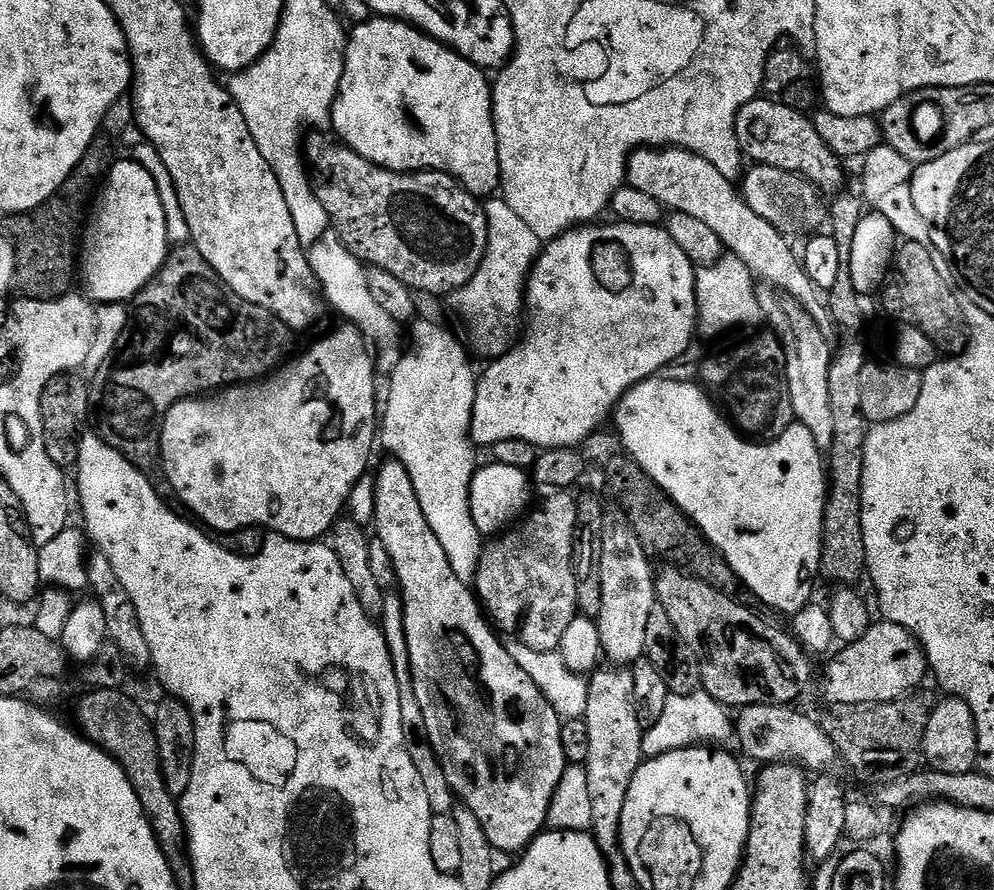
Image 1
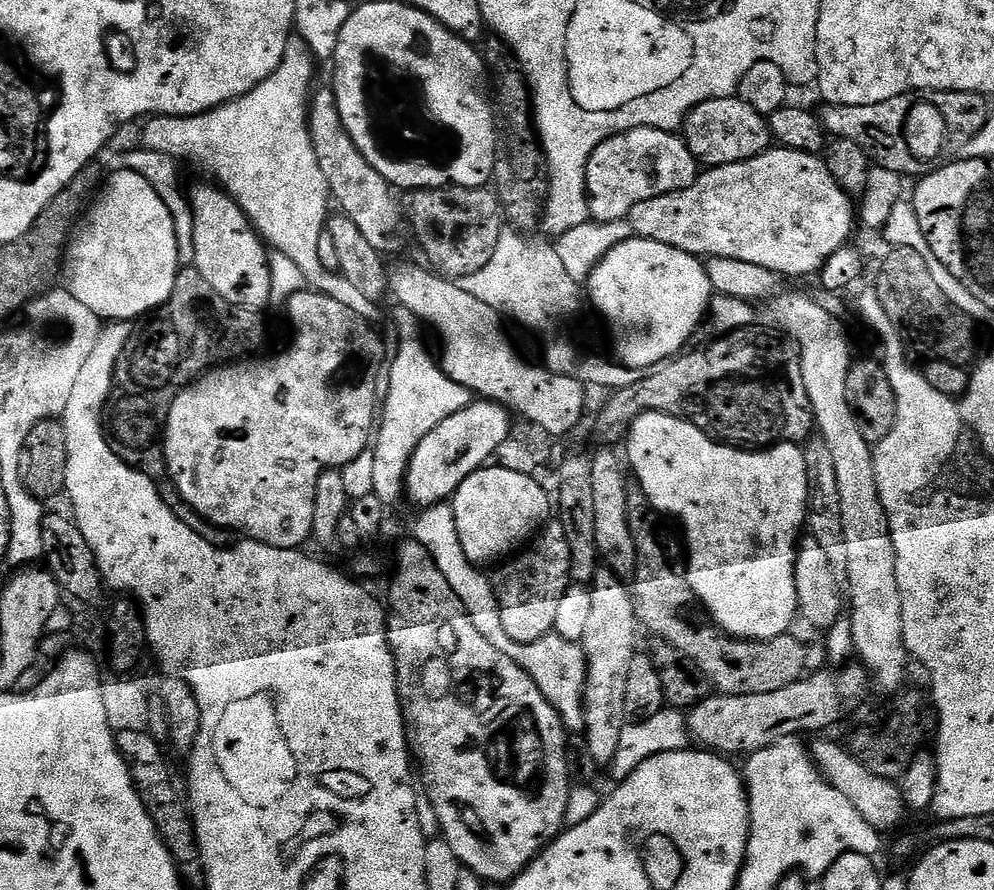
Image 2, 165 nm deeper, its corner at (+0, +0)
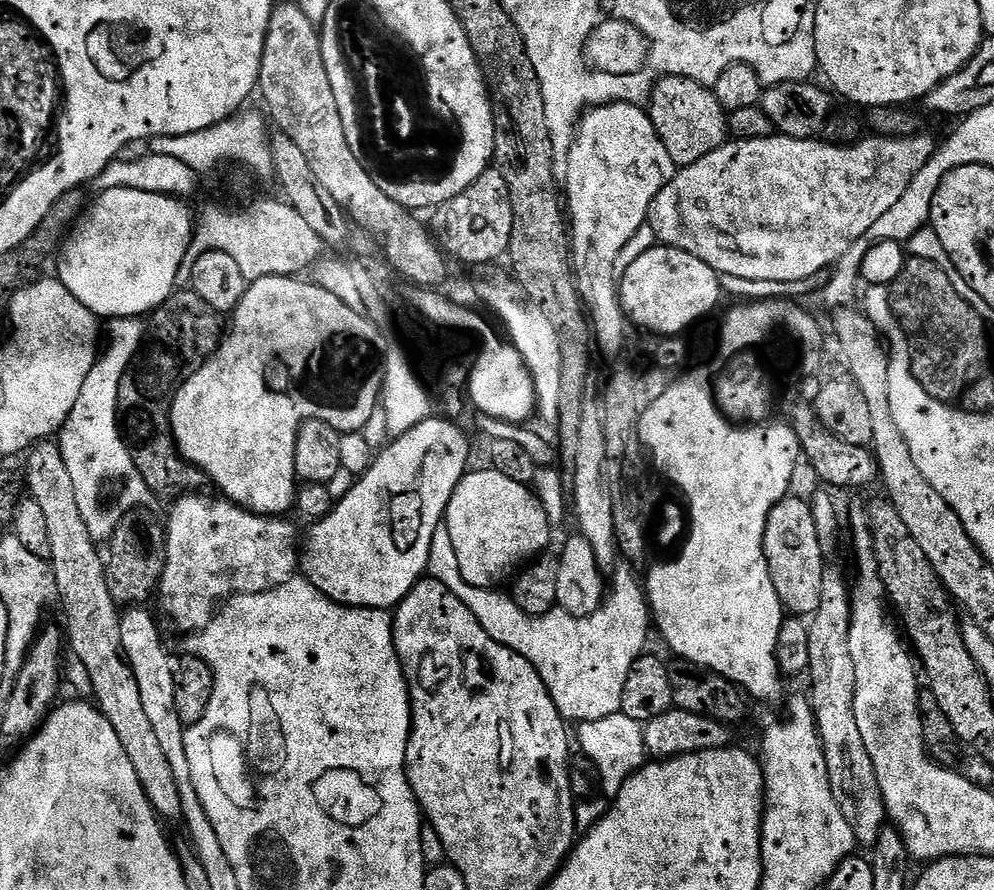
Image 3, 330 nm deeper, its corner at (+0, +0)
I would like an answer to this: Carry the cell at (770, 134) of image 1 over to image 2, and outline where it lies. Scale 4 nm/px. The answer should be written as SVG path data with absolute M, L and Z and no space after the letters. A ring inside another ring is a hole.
M739 95L702 102L684 120L682 139L698 162L749 160L765 151L766 118Z

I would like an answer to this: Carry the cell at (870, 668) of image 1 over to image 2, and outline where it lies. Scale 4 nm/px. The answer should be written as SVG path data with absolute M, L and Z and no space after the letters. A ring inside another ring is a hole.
M849 663L847 666L844 666L849 666L849 668L844 668L841 672L828 672L829 670L813 671L811 674L805 675L799 680L795 680L790 686L782 686L782 690L770 690L770 694L746 694L745 696L726 696L723 694L710 695L706 697L702 703L696 705L695 708L687 713L686 719L688 721L688 731L695 737L695 739L697 736L697 738L704 743L701 745L703 745L705 749L711 750L717 754L732 754L728 752L744 752L743 754L751 754L762 750L764 747L772 746L774 742L778 742L780 738L800 736L801 734L805 734L804 732L820 732L823 728L832 728L839 722L839 720L846 719L851 712L858 711L860 703L862 703L868 696L868 684L870 688L870 672L868 668L861 666L859 663L856 663L857 665L851 664L852 663Z

